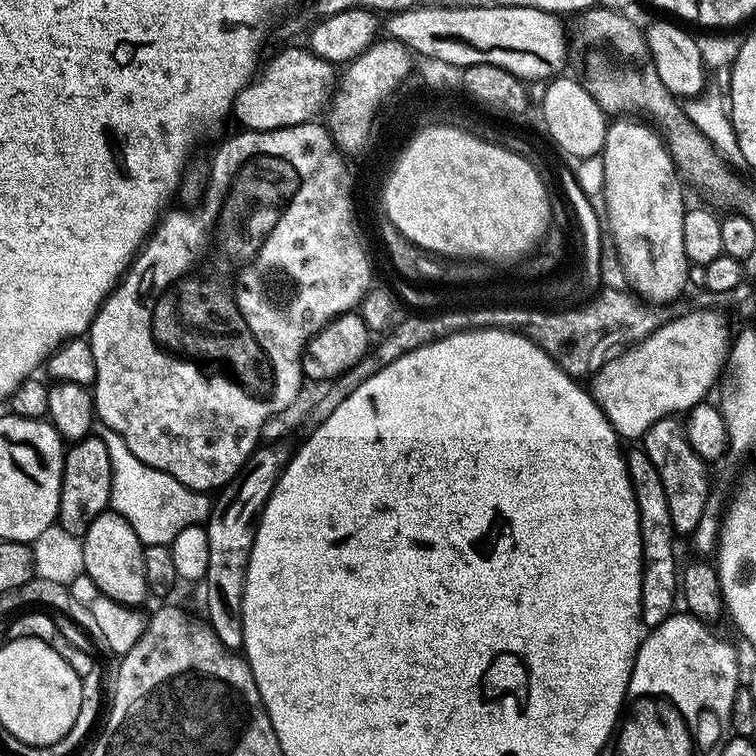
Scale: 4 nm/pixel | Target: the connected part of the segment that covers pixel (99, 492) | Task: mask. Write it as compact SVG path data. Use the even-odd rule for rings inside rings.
M89 434L84 439L75 441L64 453L58 523L62 526L62 530L70 530L70 534L83 537L90 522L94 522L94 518L109 511L111 502L110 450L106 450L106 442L102 442L102 438L98 438L95 434Z

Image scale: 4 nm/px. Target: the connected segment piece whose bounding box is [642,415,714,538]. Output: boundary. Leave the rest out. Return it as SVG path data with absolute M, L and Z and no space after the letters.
M666 416L654 422L642 437L642 450L654 462L662 486L666 486L666 502L670 502L670 522L674 530L684 538L691 537L706 510L708 495L712 493L713 481L708 481L709 465L694 450L688 440L688 430L677 417Z

